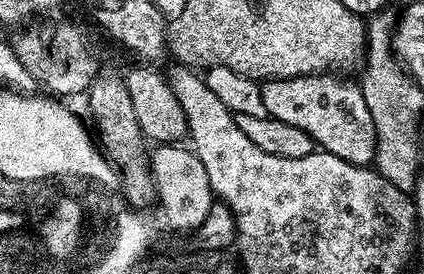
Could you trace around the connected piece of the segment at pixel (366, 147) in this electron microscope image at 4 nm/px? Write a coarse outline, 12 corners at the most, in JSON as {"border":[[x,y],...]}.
{"border":[[330,71],[259,85],[267,116],[345,163],[375,160],[362,88]]}

